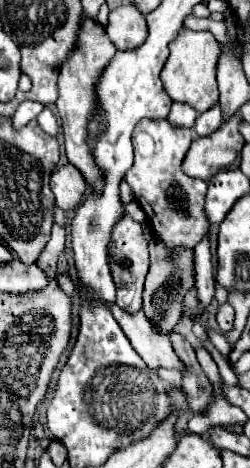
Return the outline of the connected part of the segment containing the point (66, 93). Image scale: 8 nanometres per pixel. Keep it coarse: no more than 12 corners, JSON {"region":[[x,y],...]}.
{"region":[[83,16],[77,44],[59,68],[55,104],[67,158],[93,190],[101,172],[85,148],[93,80],[115,46]]}

